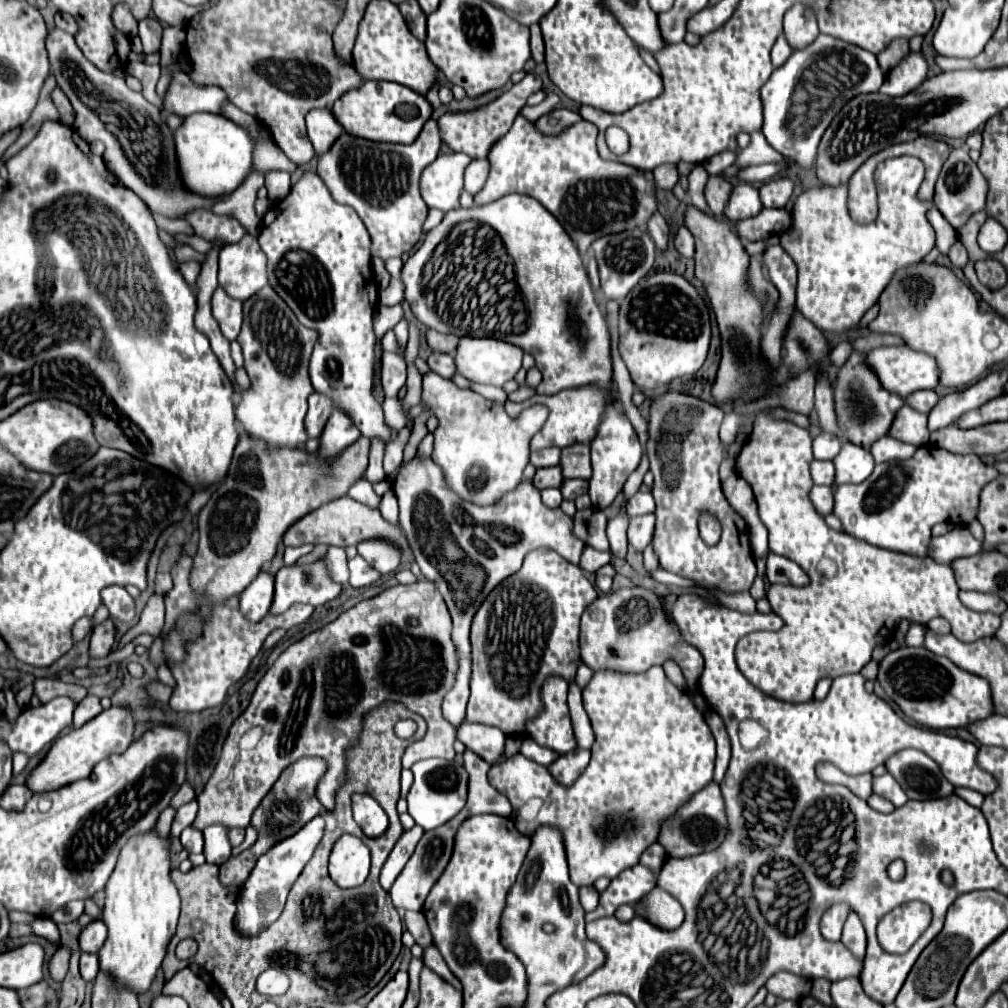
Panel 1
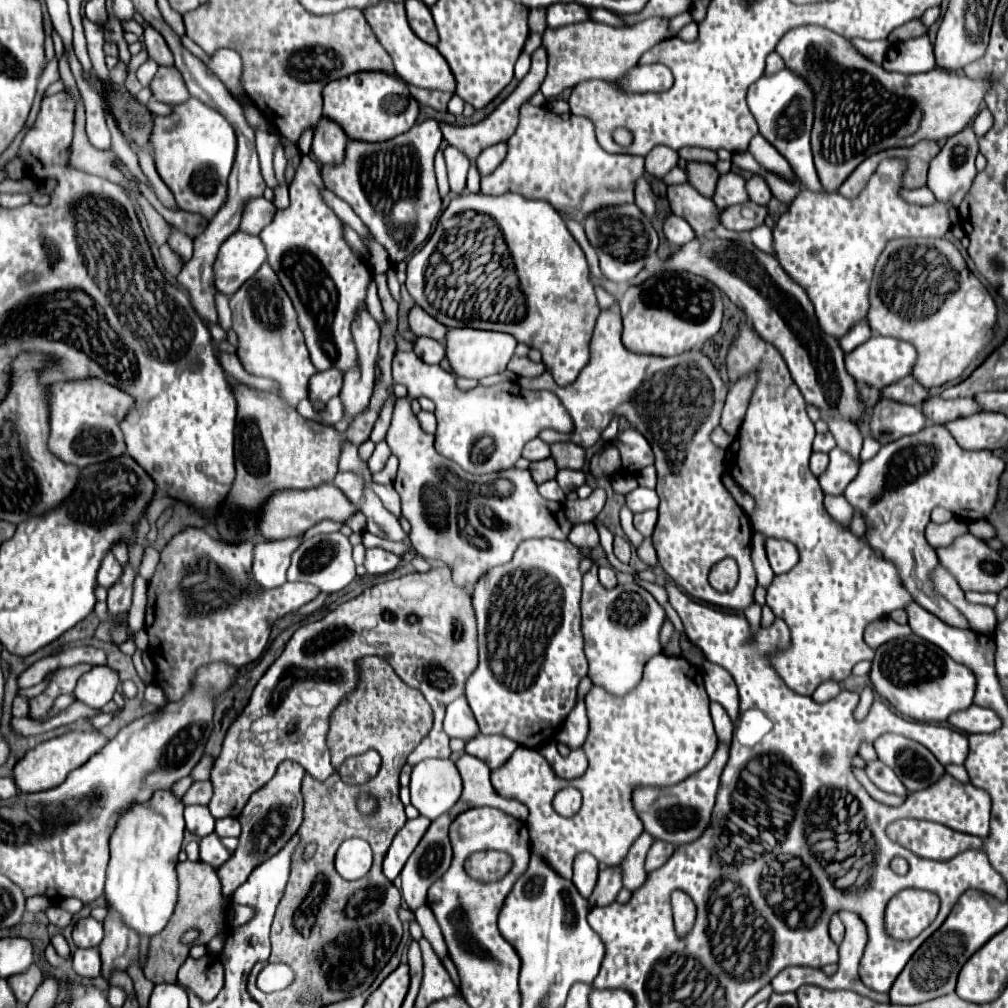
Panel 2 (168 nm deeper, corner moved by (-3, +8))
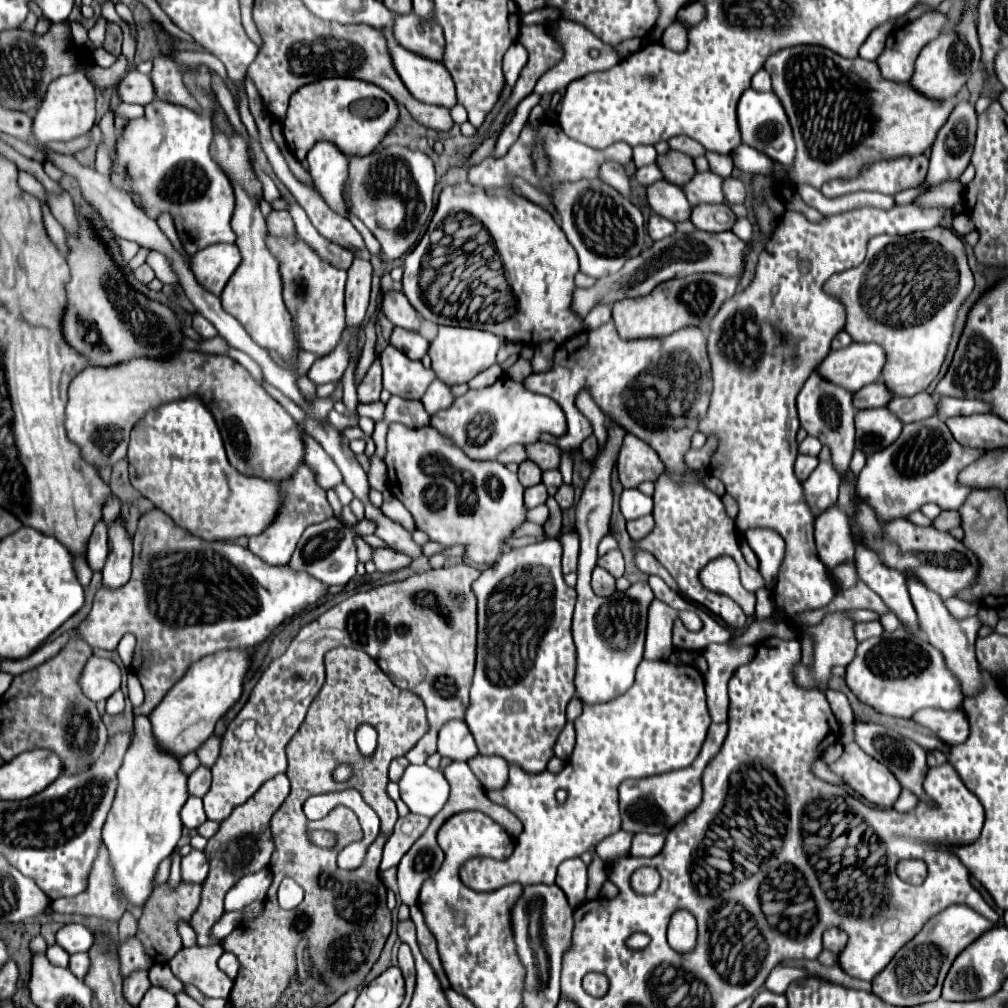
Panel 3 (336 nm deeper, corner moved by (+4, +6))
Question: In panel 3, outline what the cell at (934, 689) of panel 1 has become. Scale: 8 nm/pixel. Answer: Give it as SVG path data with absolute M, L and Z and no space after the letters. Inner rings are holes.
M900 626L896 632L884 632L882 636L868 638L868 640L860 642L856 658L846 668L846 684L858 696L858 700L862 700L864 704L870 704L880 714L896 716L896 718L912 718L912 714L916 714L922 708L958 710L964 700L960 682L948 670L944 656L934 646L930 646L926 640L906 632L904 626Z

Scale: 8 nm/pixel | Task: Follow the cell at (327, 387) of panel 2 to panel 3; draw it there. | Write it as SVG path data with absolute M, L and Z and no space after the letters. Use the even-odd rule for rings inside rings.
M342 334L342 340L340 340L340 346L324 356L324 358L318 358L310 372L308 372L308 378L320 386L320 384L328 384L328 382L340 382L340 378L344 376L344 370L348 368L348 352L346 352L346 334Z

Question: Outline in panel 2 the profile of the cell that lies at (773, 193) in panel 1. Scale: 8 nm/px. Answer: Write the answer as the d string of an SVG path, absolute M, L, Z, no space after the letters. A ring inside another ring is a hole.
M751 176L745 182L745 190L747 190L749 200L755 202L755 204L759 204L759 206L765 206L771 200L771 190L767 188L767 184L759 176Z

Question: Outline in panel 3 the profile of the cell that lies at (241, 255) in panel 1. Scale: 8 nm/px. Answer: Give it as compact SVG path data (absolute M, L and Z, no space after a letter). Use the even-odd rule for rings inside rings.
M212 244L192 256L192 272L196 280L212 294L220 296L230 276L240 266L240 250L236 244Z

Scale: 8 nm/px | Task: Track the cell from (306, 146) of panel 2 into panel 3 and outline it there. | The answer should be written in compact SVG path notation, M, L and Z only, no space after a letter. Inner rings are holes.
M328 78L306 84L290 98L286 120L282 122L288 150L302 162L308 150L320 142L334 142L346 156L368 156L398 122L396 100L376 84L356 78Z

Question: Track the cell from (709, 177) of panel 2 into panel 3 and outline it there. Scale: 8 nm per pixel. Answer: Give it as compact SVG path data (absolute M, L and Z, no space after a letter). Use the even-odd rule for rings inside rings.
M670 150L666 156L658 156L658 166L664 174L664 180L668 180L676 186L684 186L684 184L688 184L690 178L696 176L694 160L688 158L686 154L678 154L674 150Z

